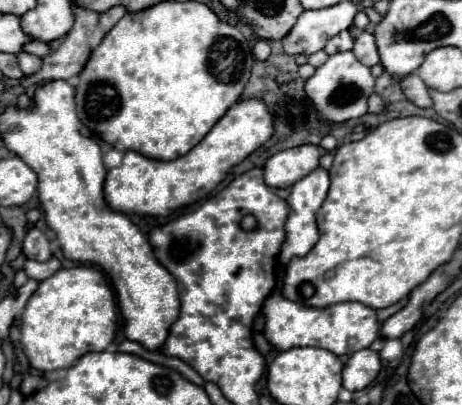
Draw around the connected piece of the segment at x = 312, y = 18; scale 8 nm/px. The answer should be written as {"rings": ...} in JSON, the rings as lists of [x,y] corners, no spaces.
{"rings":[[[340,1],[326,9],[304,11],[298,17],[296,25],[282,39],[286,55],[308,57],[320,51],[330,37],[352,27],[356,13],[358,9],[352,1]]]}

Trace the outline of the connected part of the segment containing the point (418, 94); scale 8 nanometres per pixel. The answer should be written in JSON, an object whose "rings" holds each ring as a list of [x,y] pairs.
{"rings":[[[410,73],[408,77],[402,77],[400,81],[400,89],[404,91],[404,95],[418,107],[430,107],[432,105],[432,99],[428,95],[428,87],[424,85],[424,81],[416,75],[416,73]]]}

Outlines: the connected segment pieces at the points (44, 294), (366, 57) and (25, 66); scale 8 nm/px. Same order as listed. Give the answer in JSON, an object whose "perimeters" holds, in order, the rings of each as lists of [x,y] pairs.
{"perimeters":[[[[96,267],[60,269],[44,279],[28,299],[20,319],[20,345],[30,367],[40,373],[68,369],[84,353],[104,351],[115,338],[115,294]]],[[[362,31],[360,37],[356,39],[354,43],[354,49],[352,53],[356,55],[356,59],[368,67],[372,65],[378,65],[380,63],[380,55],[376,53],[376,39],[372,37],[372,33],[368,31]]],[[[26,51],[18,53],[18,63],[20,63],[20,69],[24,75],[34,75],[42,67],[42,59],[32,53],[26,53]]]]}

